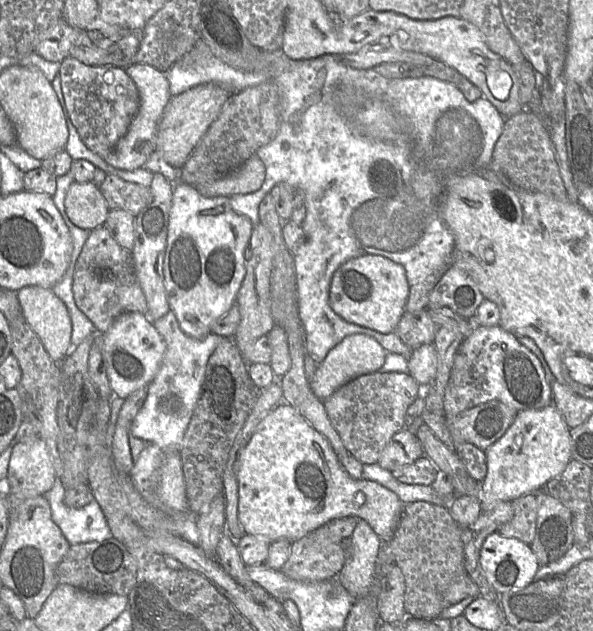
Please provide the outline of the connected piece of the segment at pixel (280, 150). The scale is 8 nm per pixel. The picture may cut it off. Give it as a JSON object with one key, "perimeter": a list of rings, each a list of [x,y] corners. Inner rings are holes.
{"perimeter":[[[323,55],[311,60],[289,59],[288,64],[274,63],[266,71],[269,80],[273,77],[271,81],[279,91],[279,129],[274,139],[255,153],[265,167],[261,188],[249,194],[231,196],[230,206],[234,212],[246,216],[256,226],[260,223],[260,202],[276,184],[286,182],[296,191],[303,191],[306,199],[306,216],[301,224],[304,241],[294,255],[294,262],[298,310],[306,333],[307,355],[319,365],[345,337],[364,334],[374,338],[387,351],[385,362],[378,372],[408,374],[407,359],[413,349],[400,339],[396,331],[379,333],[349,323],[332,310],[329,304],[332,276],[346,261],[368,254],[384,256],[402,265],[409,287],[423,282],[429,276],[444,274],[450,267],[455,240],[440,215],[445,187],[455,177],[490,166],[506,118],[483,96],[470,102],[449,82],[430,76],[387,79],[373,69],[351,68],[334,55]],[[338,88],[352,88],[366,99],[379,99],[387,103],[399,120],[401,134],[395,140],[388,141],[359,134],[337,109],[335,91]]]}

